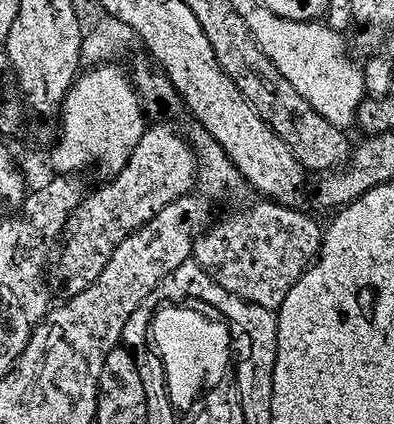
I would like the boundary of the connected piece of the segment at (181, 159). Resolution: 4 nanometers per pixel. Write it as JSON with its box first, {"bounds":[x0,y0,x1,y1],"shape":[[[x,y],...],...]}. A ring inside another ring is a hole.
{"bounds":[55,124,197,296],"shape":[[[155,124],[144,127],[141,142],[129,154],[127,165],[110,177],[108,184],[100,186],[96,192],[88,191],[83,201],[70,209],[63,249],[59,252],[59,265],[55,276],[67,296],[76,296],[97,282],[97,274],[105,270],[105,262],[113,258],[113,250],[129,238],[149,218],[153,218],[169,202],[188,195],[197,184],[197,161],[195,149],[188,137],[183,136],[171,124]]]}

